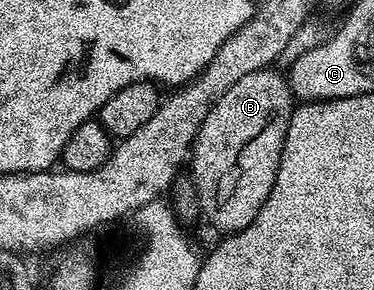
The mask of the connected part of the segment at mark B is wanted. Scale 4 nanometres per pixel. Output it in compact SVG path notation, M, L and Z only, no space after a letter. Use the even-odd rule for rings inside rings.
M268 68L245 75L238 83L227 87L227 91L215 102L211 111L207 111L207 119L203 119L193 141L191 180L197 192L201 217L209 220L218 229L218 234L228 235L247 228L262 209L271 187L274 186L282 145L294 108L295 99L288 80L278 70Z

